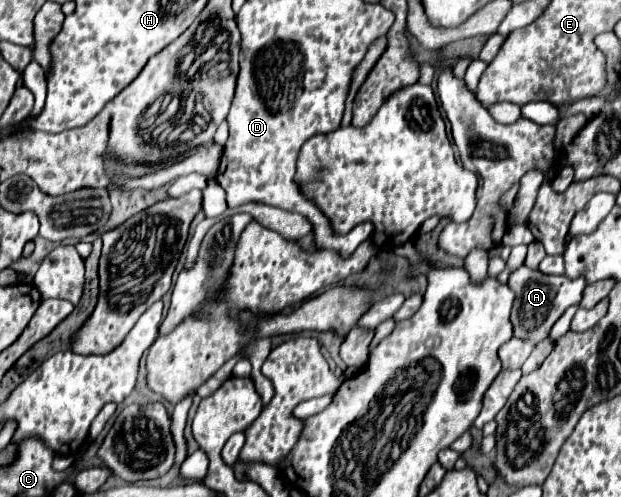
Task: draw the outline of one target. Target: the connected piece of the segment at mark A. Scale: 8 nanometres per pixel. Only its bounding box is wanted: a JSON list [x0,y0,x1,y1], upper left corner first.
[507,264,585,344]

